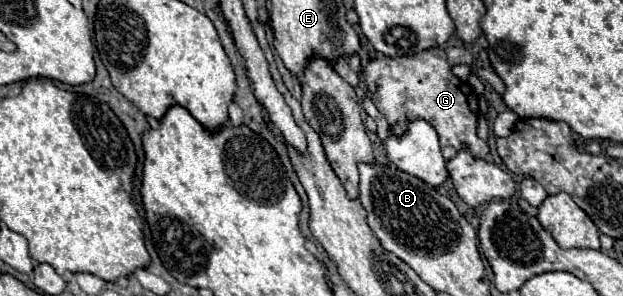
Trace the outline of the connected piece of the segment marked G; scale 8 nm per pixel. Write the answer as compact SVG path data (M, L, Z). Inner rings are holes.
M432 47L408 57L376 57L364 67L364 79L374 105L394 127L392 133L404 135L412 121L424 119L436 129L446 161L460 149L468 149L476 159L486 159L488 143L476 133L478 95L466 81L452 75L444 49Z

